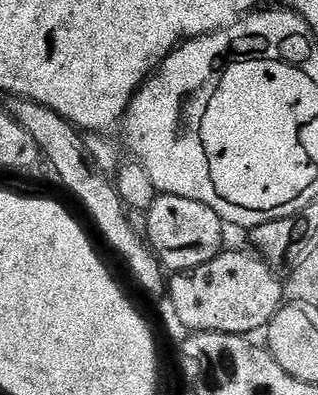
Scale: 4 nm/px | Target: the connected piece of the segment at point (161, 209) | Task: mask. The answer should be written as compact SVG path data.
M158 194L150 209L145 211L144 218L146 218L144 234L148 239L148 245L167 271L192 271L200 264L208 264L208 260L212 260L224 249L222 218L216 216L212 208L196 204L196 200L184 200L184 196Z

